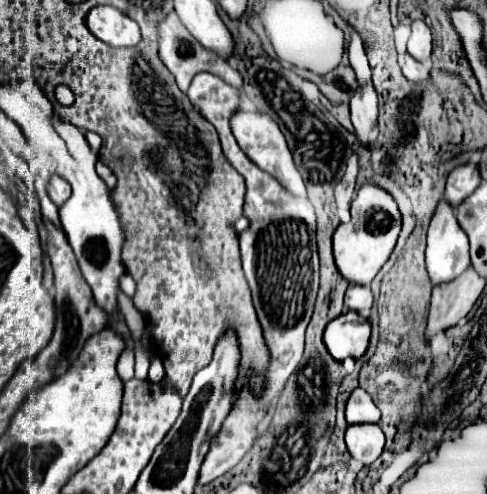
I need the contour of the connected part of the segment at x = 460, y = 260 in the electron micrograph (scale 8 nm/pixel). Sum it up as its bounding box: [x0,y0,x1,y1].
[425,200,471,286]

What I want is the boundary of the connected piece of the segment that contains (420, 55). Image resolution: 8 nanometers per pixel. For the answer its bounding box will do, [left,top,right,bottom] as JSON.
[407,20,431,62]

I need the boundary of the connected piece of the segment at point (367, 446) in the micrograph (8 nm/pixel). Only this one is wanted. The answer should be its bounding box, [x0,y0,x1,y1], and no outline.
[345,424,385,466]

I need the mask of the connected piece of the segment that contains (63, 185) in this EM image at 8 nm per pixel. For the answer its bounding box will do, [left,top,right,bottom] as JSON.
[47,172,71,206]

